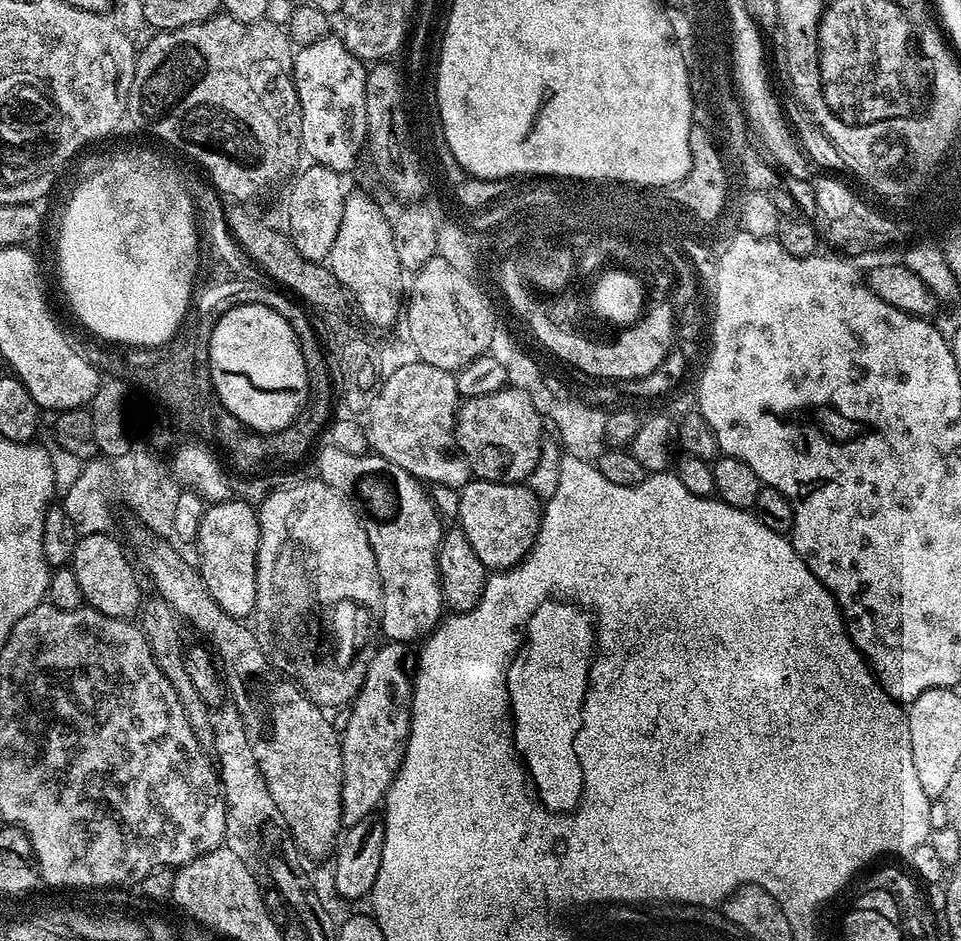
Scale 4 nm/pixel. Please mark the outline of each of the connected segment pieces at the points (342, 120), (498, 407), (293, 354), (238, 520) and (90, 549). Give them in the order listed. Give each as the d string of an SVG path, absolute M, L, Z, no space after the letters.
M329 34L318 42L305 44L295 53L292 62L292 77L296 83L296 93L302 114L300 146L305 157L313 164L321 164L341 174L356 164L356 158L362 154L368 139L366 122L366 80L368 68L365 61L358 59L350 50L346 50L344 41L339 35Z
M505 386L461 403L456 413L456 444L475 479L523 484L538 463L540 445L546 439L546 420L536 409L533 396L524 389Z
M239 304L221 316L209 340L208 372L214 396L220 399L223 411L242 421L247 428L265 434L279 434L290 427L304 410L310 395L304 355L290 323L274 308L262 304Z
M237 498L212 502L205 507L204 517L200 519L200 529L196 532L194 547L200 555L198 571L204 580L206 590L210 590L210 598L218 602L218 606L226 614L237 618L248 618L256 608L256 575L258 569L258 542L260 541L260 517L253 505Z
M100 532L92 533L89 536L81 535L76 541L76 549L72 555L70 567L72 567L74 574L78 578L78 586L82 586L82 594L87 607L98 610L110 618L118 618L119 620L135 617L139 613L142 605L142 595L140 596L140 584L136 581L137 569L134 567L134 564L134 569L132 569L131 562L124 557L123 546L112 537L112 534Z

